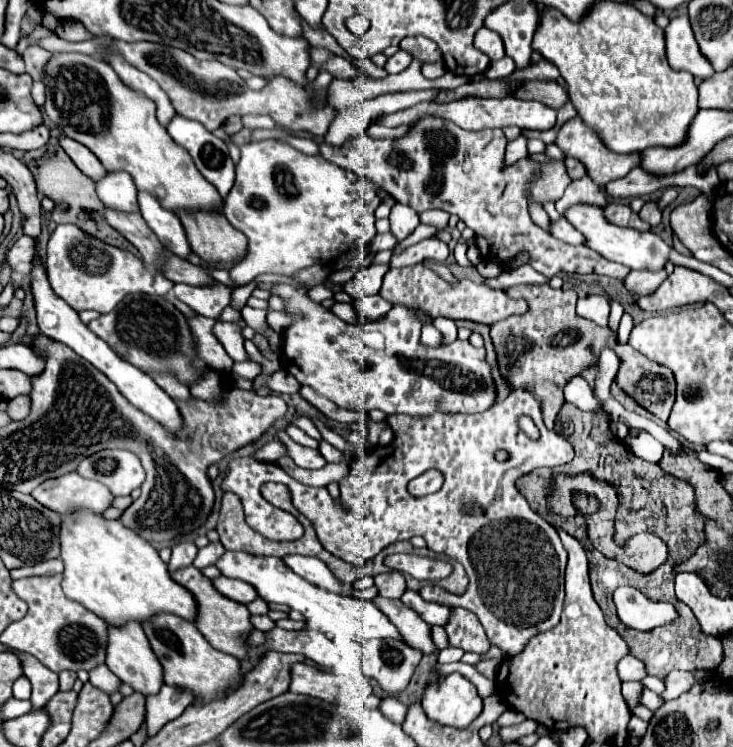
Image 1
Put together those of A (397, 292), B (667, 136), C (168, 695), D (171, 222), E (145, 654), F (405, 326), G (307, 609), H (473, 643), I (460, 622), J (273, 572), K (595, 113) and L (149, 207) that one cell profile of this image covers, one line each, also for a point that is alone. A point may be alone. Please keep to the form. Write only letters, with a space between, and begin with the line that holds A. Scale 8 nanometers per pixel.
A
B K
C
D L
E
F
G J
H I

